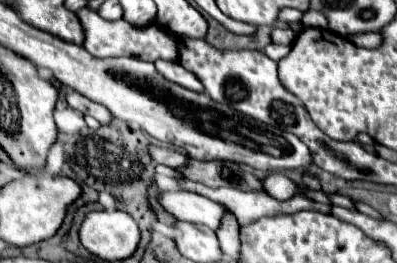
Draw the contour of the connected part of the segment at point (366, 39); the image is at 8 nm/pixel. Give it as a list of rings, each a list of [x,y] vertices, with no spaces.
[[[351,34],[347,36],[347,40],[351,40],[355,46],[363,46],[363,48],[377,48],[381,44],[381,34]]]

